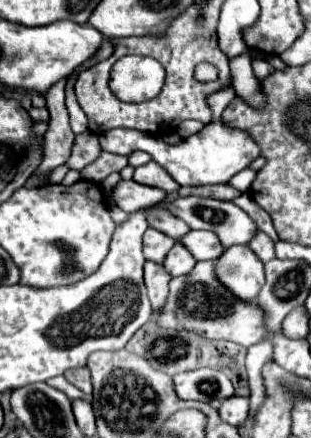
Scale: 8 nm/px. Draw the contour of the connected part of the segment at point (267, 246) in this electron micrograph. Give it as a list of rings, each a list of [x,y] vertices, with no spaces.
[[[258,231],[258,237],[254,237],[254,241],[250,241],[248,247],[250,247],[264,263],[270,261],[270,259],[274,259],[274,241],[272,241],[266,233],[262,233],[262,231]]]

